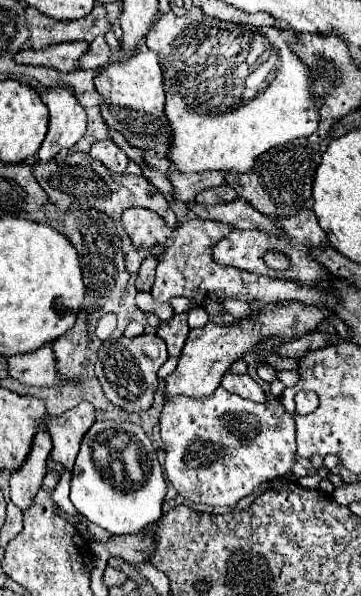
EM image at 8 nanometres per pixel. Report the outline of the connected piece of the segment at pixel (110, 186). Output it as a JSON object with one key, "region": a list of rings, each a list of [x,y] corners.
{"region":[[[63,152],[59,156],[55,156],[55,160],[37,162],[33,166],[33,172],[35,172],[35,178],[41,184],[41,188],[47,192],[49,200],[59,210],[67,212],[67,210],[79,210],[79,208],[95,208],[95,210],[107,214],[115,222],[117,234],[122,241],[121,249],[125,256],[125,266],[130,274],[136,274],[145,258],[149,255],[162,254],[164,248],[161,246],[155,246],[151,249],[135,248],[120,221],[123,210],[127,210],[127,208],[149,208],[149,210],[157,212],[169,228],[178,226],[175,214],[169,208],[165,196],[147,178],[135,176],[135,174],[113,174],[99,160],[93,160],[85,152]]]}

